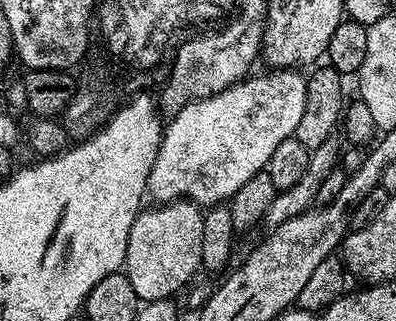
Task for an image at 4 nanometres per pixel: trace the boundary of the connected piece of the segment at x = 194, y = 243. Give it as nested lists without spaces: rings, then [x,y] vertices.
[[[178,200],[153,209],[157,210],[144,209],[136,214],[133,228],[129,228],[129,244],[127,245],[127,261],[125,263],[125,273],[129,284],[133,284],[133,292],[137,292],[139,301],[143,304],[162,298],[174,299],[175,293],[195,273],[200,273],[202,267],[201,236],[204,211],[194,202],[188,200]]]

